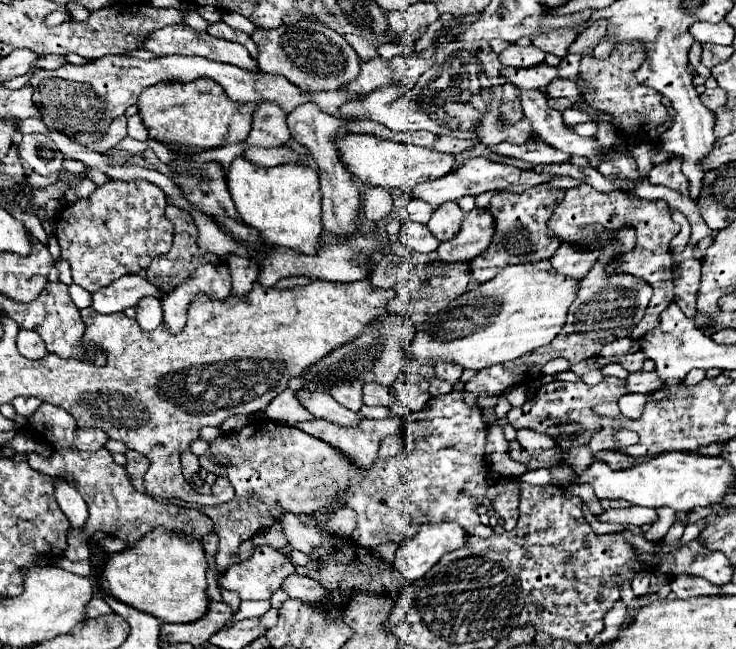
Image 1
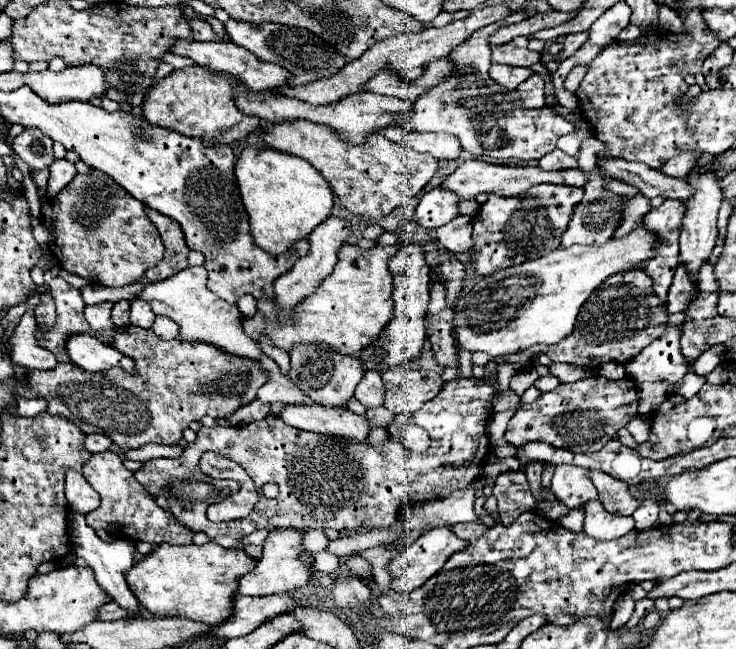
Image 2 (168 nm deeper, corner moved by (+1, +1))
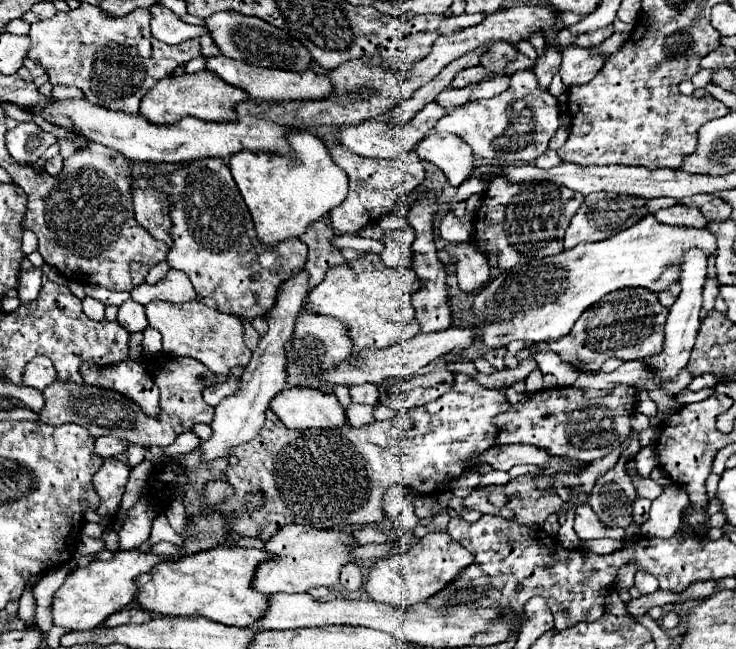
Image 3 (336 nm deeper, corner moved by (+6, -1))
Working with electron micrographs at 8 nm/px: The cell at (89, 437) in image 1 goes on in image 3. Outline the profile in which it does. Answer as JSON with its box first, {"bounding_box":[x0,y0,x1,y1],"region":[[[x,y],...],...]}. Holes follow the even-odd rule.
{"bounding_box":[95,436,127,458],"region":[[[101,436],[95,440],[95,452],[103,458],[107,456],[119,456],[127,450],[127,444],[125,440],[119,440],[115,436]]]}

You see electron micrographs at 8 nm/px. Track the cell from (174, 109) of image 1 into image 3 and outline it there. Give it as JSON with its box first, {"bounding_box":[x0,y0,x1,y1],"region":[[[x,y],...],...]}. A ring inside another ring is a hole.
{"bounding_box":[141,70,247,124],"region":[[[201,70],[197,74],[181,74],[161,78],[141,100],[141,116],[145,116],[153,124],[175,124],[185,116],[193,116],[207,122],[233,122],[237,120],[235,106],[241,100],[247,100],[247,92],[223,82],[209,70]]]}

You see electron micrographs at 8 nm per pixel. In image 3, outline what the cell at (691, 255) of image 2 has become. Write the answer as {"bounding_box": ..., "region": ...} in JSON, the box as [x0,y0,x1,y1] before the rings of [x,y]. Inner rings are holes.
{"bounding_box":[645,248,707,382],"region":[[[689,248],[685,252],[685,260],[681,262],[681,294],[677,296],[675,304],[669,308],[669,316],[665,322],[665,344],[663,350],[645,362],[661,372],[661,382],[675,378],[685,364],[689,362],[689,354],[695,344],[695,336],[699,332],[699,312],[701,312],[701,294],[703,294],[703,284],[707,276],[707,256],[701,252],[701,248]]]}

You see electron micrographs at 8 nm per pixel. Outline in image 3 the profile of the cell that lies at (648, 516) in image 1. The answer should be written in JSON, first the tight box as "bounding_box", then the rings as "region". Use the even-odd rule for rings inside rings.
{"bounding_box":[575,504,625,540],"region":[[[581,504],[575,510],[575,532],[579,538],[585,538],[585,540],[593,540],[593,538],[623,540],[625,538],[623,528],[605,528],[605,524],[597,520],[597,514],[591,510],[589,504]]]}

